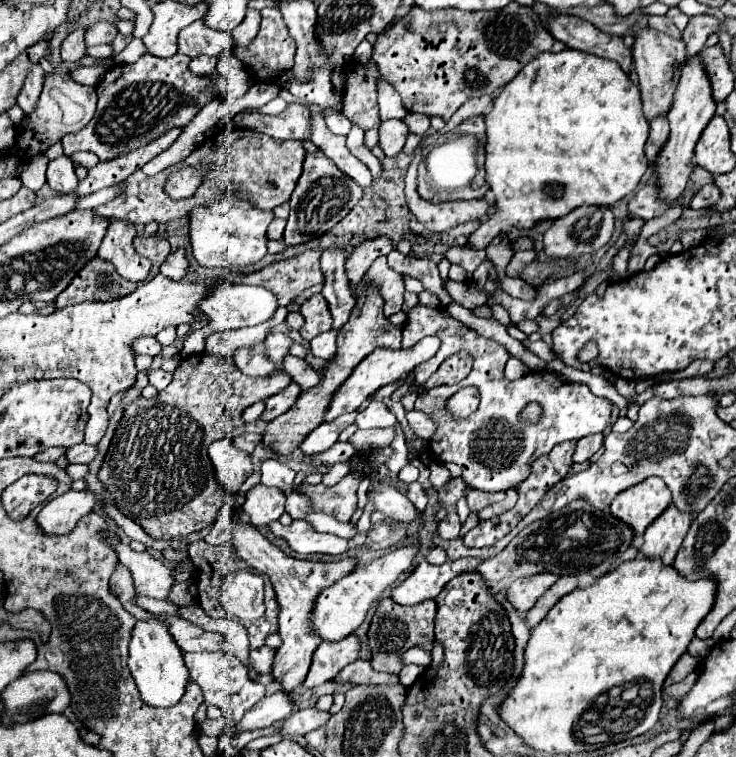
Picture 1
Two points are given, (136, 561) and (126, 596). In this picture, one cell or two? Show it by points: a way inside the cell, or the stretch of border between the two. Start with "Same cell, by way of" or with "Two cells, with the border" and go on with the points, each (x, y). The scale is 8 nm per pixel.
Two cells, with the border (119, 561), (124, 566), (127, 566), (127, 569), (130, 569), (134, 579), (133, 587), (135, 587), (137, 595)

